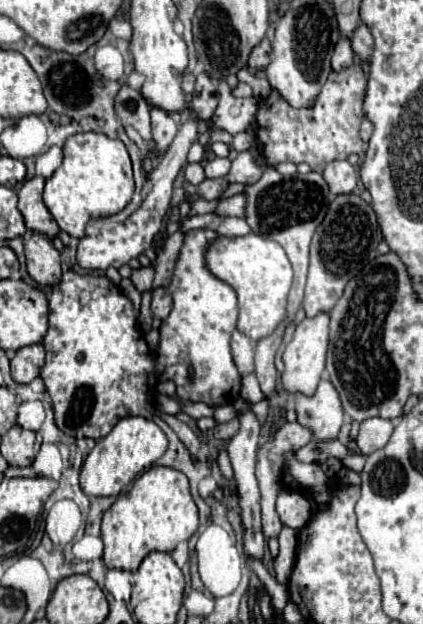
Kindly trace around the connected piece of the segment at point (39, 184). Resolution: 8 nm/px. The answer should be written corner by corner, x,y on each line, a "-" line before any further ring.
35,176
27,180
19,190
19,212
25,218
25,226
33,232
43,234
45,238
53,240
59,234
59,226
45,208
41,194
43,194
43,178

